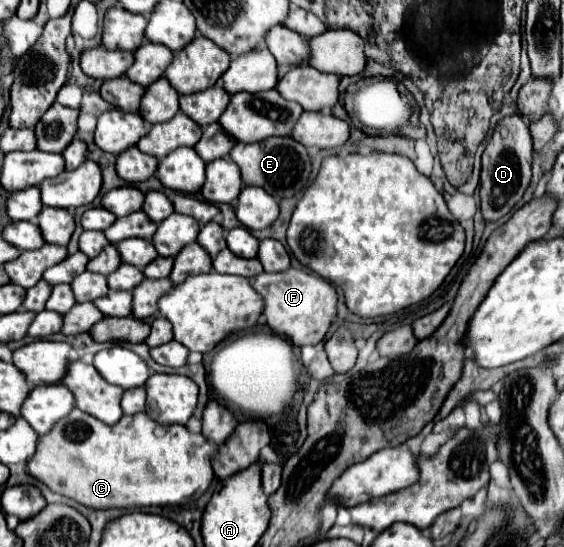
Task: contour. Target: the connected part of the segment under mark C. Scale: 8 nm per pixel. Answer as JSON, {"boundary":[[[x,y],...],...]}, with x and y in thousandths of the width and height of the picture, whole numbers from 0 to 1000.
{"boundary":[[[128,748],[82,795],[67,803],[64,828],[50,843],[50,865],[74,879],[92,901],[124,909],[160,931],[227,931],[262,923],[319,923],[351,912],[376,883],[376,828],[383,817],[355,792],[337,792],[326,777],[284,777],[259,755],[220,759],[206,777],[188,777],[142,748]]]}

